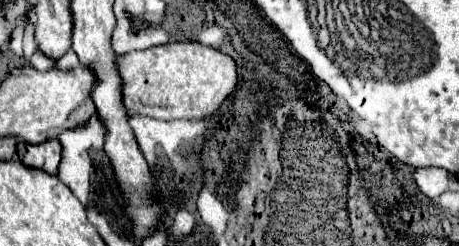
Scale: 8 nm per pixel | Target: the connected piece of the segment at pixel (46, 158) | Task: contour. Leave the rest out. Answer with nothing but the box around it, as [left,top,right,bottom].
[18,139,62,175]

